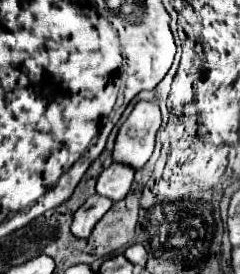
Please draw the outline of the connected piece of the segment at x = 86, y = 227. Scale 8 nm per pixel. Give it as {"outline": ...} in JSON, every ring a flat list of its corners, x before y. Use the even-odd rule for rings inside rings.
{"outline":[[92,195,90,199,86,199,86,203,74,213,74,221,70,225,70,233,76,239,86,239,94,225,102,219,102,215,112,207,110,199,102,199,100,195]]}

